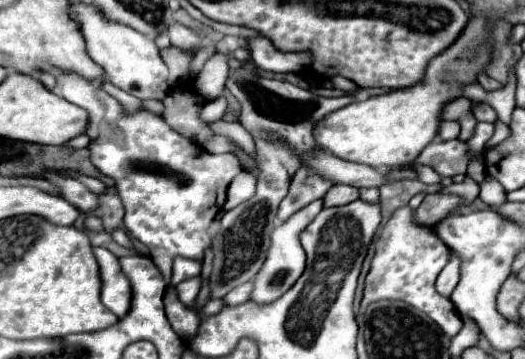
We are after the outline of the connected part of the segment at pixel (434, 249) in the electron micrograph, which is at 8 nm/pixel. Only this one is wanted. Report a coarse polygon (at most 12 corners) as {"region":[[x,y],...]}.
{"region":[[413,209],[375,245],[359,317],[373,301],[425,311],[447,337],[463,325],[435,279],[449,249]]}

